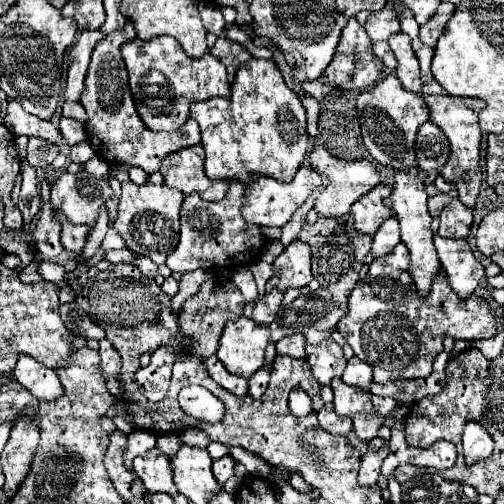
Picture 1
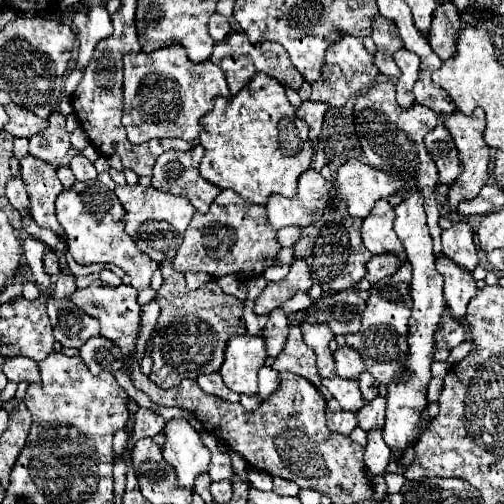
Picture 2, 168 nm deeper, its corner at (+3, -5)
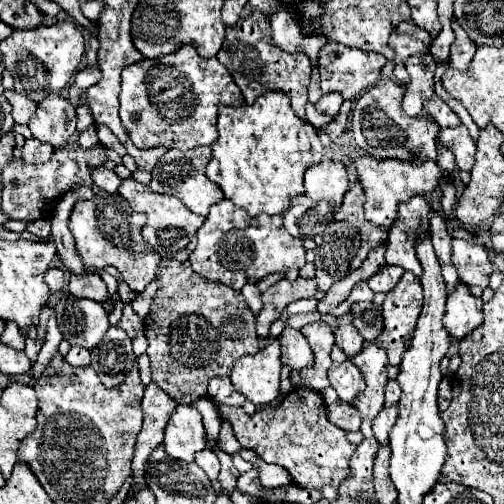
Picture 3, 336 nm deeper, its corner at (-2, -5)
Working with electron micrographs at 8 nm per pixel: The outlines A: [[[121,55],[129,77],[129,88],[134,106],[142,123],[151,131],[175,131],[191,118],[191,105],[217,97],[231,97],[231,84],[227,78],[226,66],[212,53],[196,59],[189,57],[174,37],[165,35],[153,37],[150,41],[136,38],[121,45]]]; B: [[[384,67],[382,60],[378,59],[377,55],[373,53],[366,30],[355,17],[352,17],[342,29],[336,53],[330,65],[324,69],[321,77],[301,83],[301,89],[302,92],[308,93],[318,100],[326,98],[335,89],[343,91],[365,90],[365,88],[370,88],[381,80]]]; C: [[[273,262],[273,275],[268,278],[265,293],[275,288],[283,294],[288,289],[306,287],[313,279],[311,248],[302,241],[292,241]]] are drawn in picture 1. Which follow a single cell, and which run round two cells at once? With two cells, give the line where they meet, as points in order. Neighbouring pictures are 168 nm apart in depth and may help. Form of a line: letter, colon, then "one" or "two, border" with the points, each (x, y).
A: one
B: one
C: one

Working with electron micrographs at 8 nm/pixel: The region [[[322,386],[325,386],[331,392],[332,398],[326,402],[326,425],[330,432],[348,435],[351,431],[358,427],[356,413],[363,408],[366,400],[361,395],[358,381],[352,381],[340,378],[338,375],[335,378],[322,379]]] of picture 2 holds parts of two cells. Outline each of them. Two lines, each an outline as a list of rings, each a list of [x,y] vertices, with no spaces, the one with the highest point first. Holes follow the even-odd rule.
[[[337,375],[335,378],[322,379],[322,386],[331,392],[332,398],[339,403],[340,410],[356,414],[366,404],[366,400],[361,395],[358,381],[340,378]]]
[[[335,398],[326,402],[326,425],[330,432],[348,435],[358,427],[356,414],[340,410],[340,405]]]

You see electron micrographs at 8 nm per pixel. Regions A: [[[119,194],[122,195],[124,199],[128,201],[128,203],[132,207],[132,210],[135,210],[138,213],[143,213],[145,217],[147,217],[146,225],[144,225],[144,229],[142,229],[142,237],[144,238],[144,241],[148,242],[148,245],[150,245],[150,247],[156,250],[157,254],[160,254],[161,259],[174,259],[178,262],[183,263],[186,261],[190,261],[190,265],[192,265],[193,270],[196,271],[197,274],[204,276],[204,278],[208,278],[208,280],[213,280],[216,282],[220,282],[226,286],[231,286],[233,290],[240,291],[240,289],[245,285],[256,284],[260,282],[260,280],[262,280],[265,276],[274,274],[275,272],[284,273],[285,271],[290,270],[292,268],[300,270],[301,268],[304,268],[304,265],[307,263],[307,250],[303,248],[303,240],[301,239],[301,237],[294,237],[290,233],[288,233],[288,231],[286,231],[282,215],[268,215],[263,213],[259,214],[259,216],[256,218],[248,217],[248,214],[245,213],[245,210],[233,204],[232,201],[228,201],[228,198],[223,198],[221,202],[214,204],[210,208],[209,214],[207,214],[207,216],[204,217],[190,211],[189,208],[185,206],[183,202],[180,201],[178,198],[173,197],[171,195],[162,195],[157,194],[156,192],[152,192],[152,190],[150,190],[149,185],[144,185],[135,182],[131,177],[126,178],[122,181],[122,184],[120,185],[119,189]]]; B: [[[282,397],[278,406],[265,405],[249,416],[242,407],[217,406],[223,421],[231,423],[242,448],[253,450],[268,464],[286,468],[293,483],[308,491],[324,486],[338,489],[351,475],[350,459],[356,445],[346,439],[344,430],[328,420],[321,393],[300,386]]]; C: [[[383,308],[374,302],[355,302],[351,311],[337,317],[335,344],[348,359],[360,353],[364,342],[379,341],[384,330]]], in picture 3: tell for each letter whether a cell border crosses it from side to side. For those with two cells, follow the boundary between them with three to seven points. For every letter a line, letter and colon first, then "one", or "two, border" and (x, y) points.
A: two, border (205, 217), (203, 223), (196, 231), (196, 245), (188, 256), (189, 260)
B: one
C: two, border (351, 311), (354, 315), (353, 326), (364, 341)

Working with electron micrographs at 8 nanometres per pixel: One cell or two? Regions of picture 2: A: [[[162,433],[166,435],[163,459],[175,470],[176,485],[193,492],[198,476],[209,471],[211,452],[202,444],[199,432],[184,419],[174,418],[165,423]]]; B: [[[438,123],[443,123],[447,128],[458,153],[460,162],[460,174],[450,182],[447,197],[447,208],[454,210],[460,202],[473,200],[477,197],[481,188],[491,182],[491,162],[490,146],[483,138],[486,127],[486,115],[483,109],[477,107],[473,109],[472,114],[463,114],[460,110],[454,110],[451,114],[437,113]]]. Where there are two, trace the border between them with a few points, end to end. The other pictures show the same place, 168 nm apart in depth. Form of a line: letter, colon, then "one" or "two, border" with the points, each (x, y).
A: one
B: one

